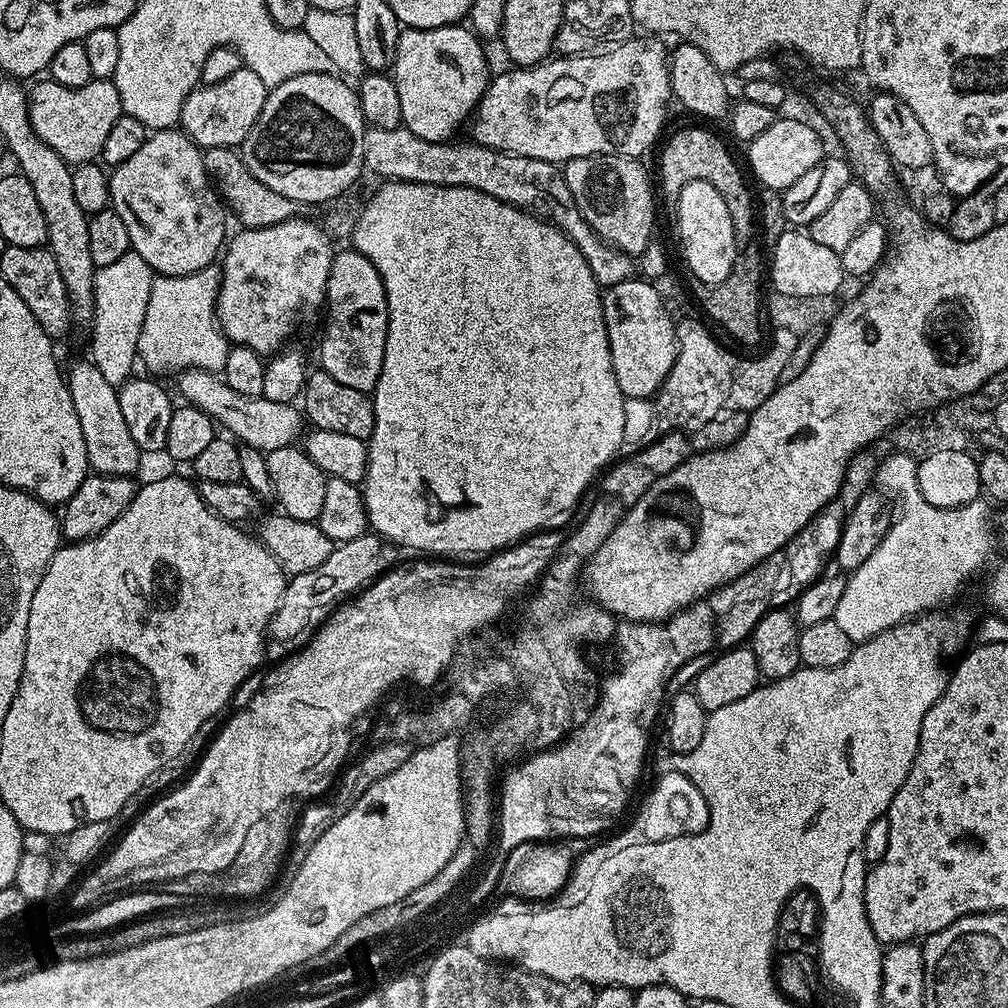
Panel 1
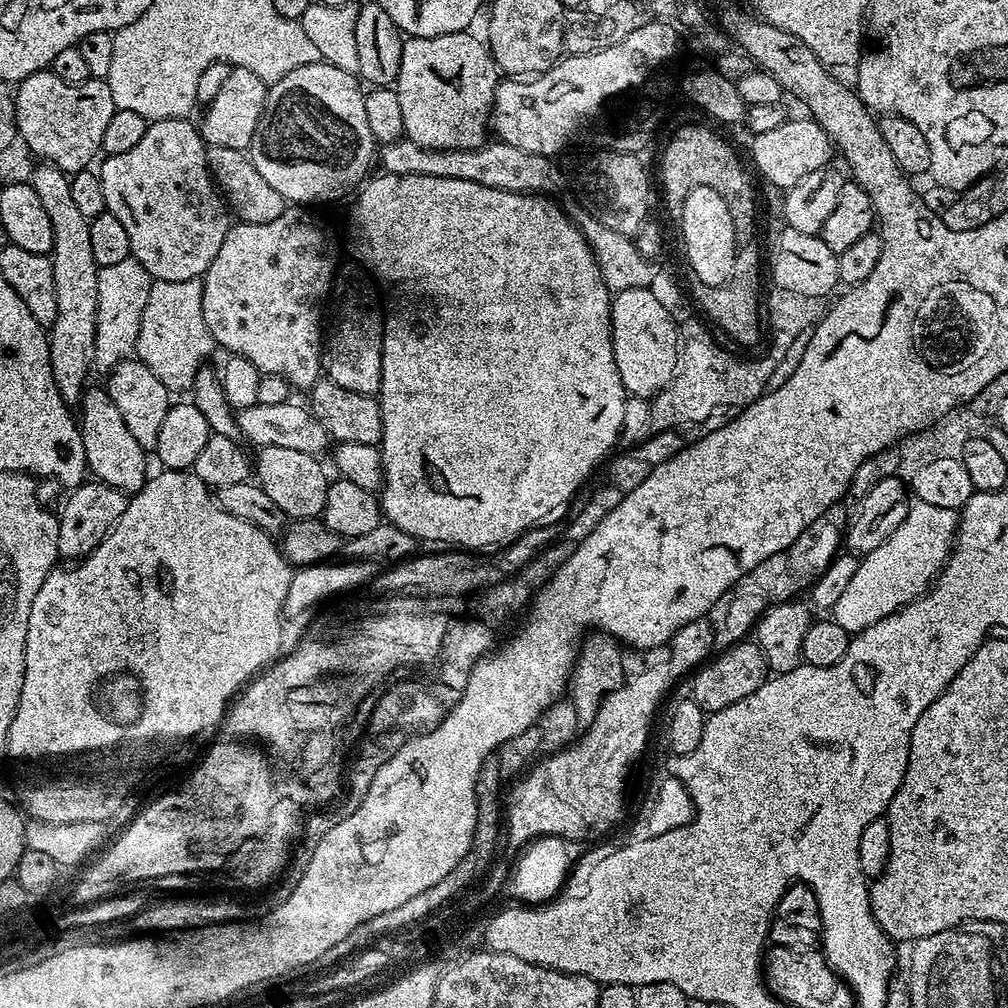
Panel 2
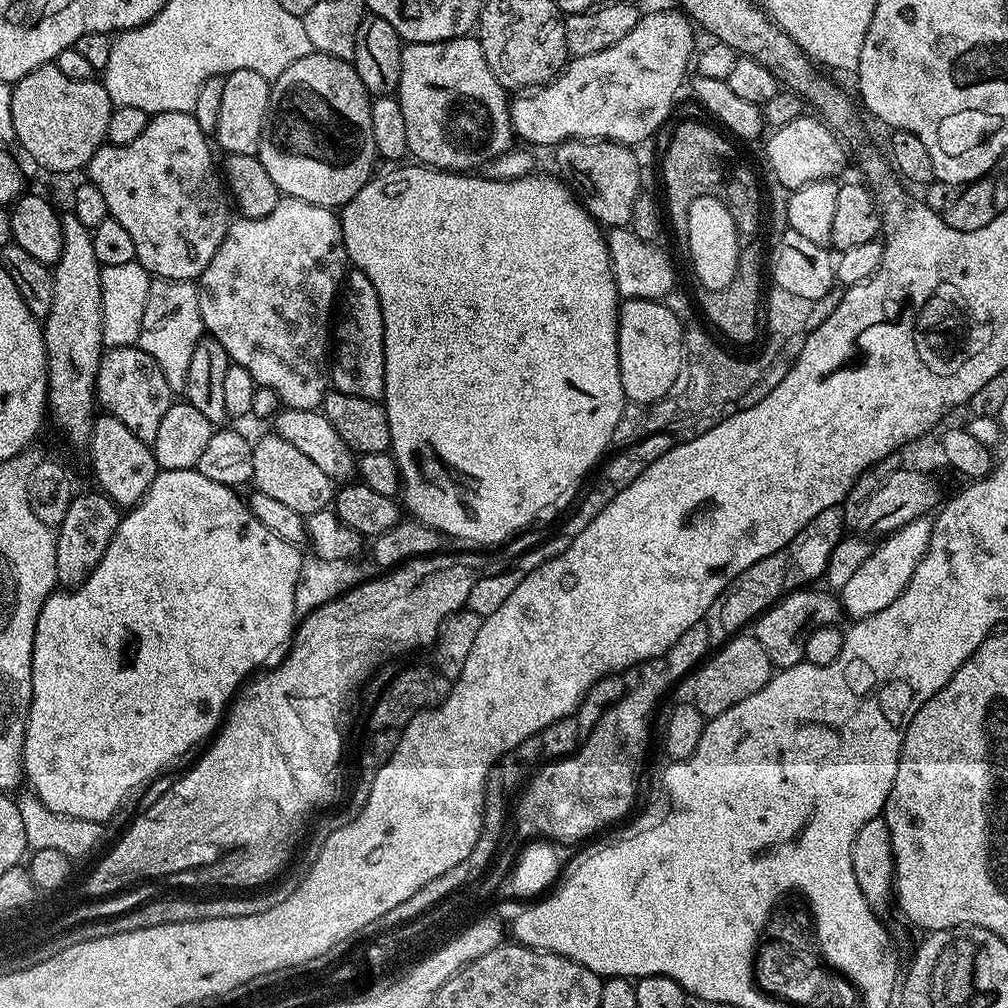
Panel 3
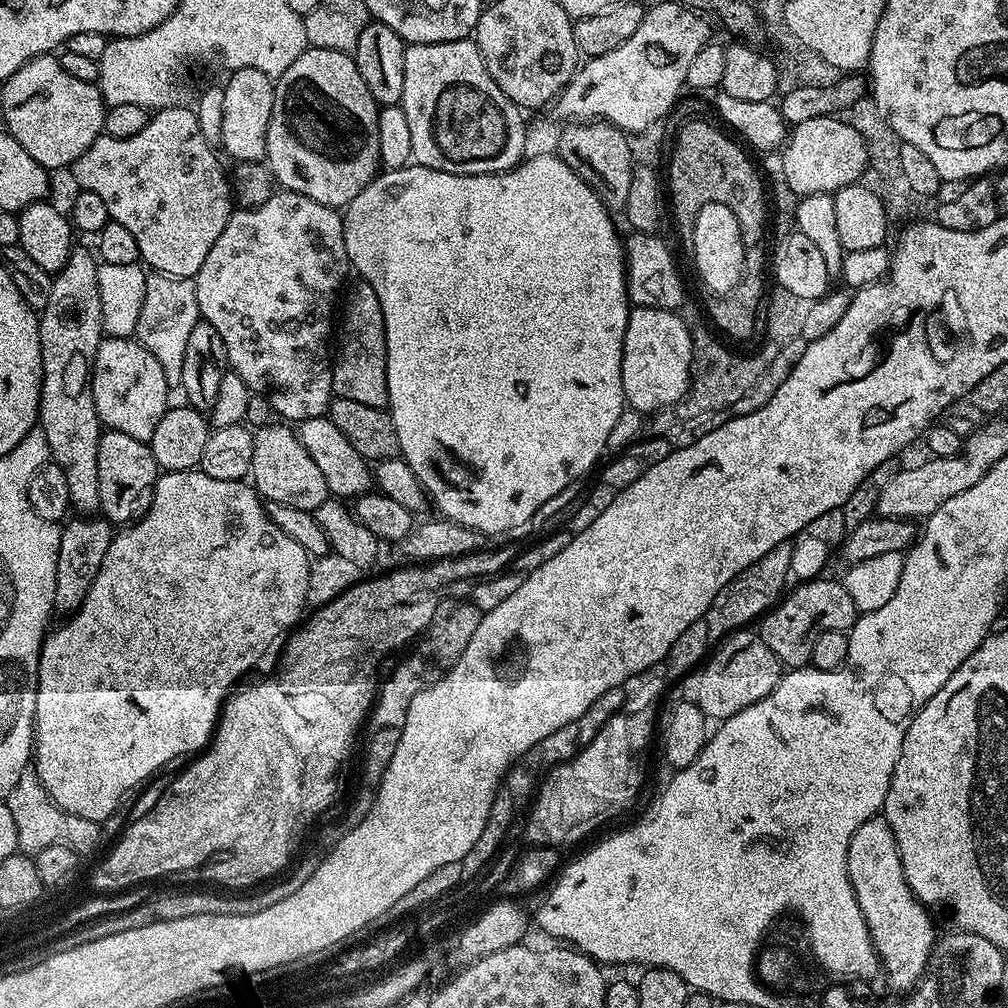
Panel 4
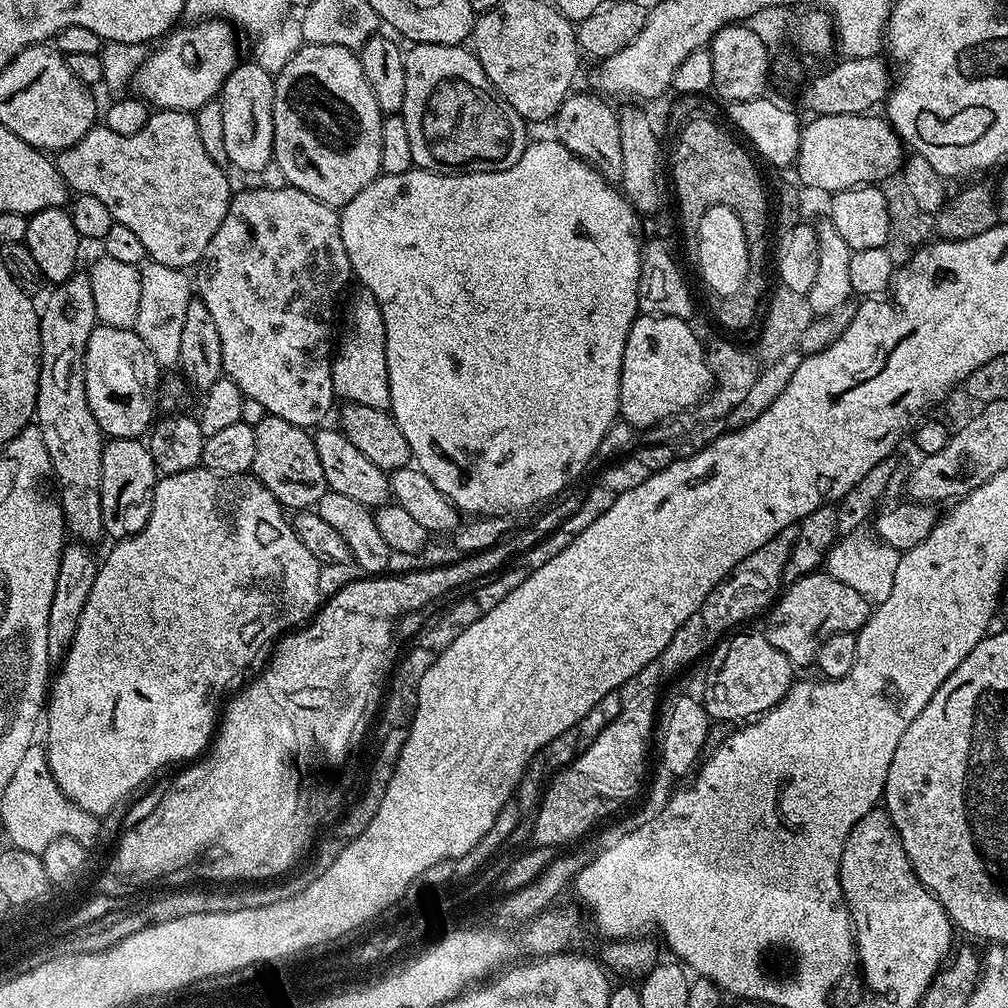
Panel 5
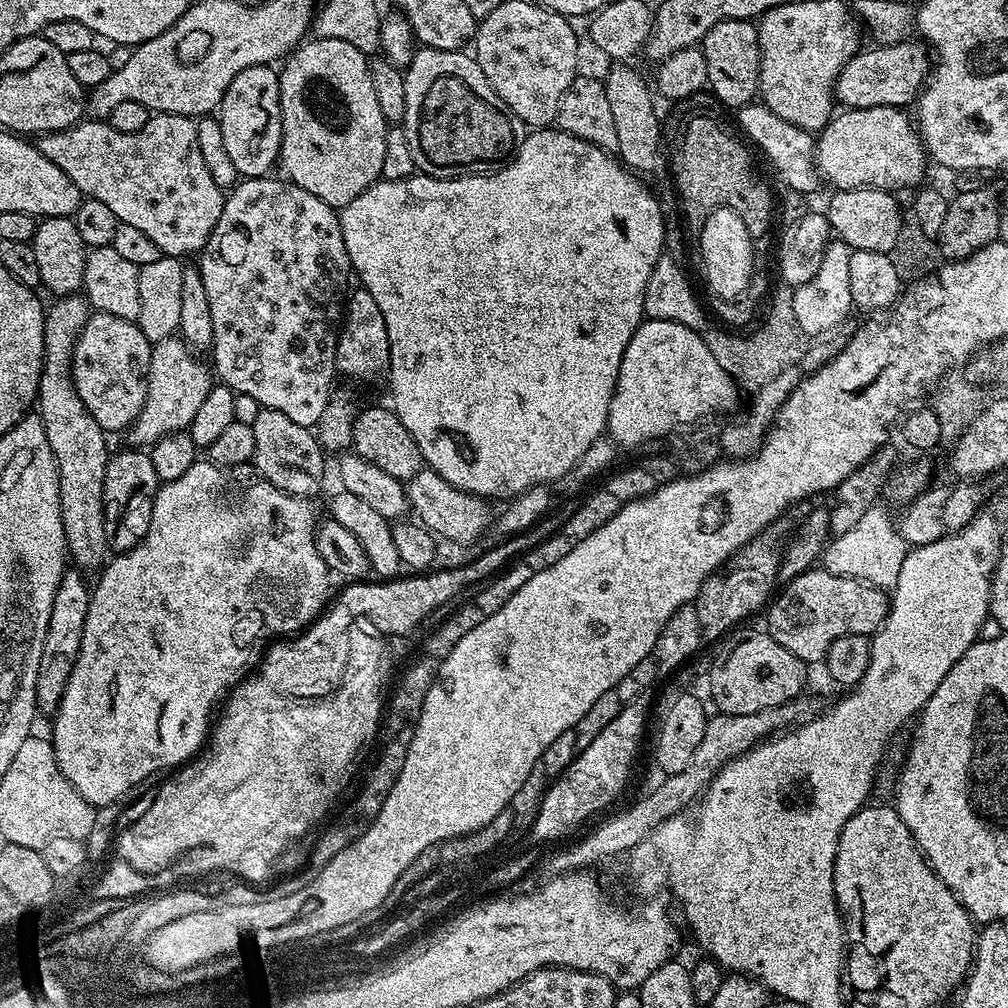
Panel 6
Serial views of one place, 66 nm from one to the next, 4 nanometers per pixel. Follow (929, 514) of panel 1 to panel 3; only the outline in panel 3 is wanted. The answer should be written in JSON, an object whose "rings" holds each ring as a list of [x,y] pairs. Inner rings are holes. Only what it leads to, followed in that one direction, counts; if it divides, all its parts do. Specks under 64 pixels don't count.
{"rings":[[[921,518],[881,539],[873,547],[870,558],[862,562],[860,569],[851,576],[850,582],[846,582],[846,586],[842,589],[843,611],[847,615],[849,612],[852,618],[859,618],[874,614],[878,610],[886,610],[886,606],[890,606],[890,602],[897,600],[902,590],[906,590],[917,562],[926,554],[931,538],[932,524],[927,519]]]}

